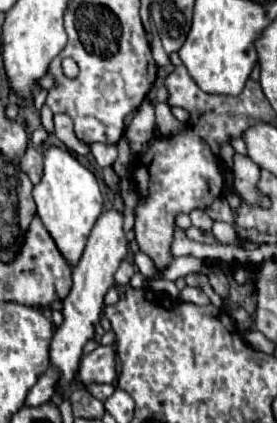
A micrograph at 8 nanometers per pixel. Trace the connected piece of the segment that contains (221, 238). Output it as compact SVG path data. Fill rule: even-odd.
M214 222L212 226L212 234L216 236L216 240L220 244L232 244L234 242L234 230L230 224L224 224L224 222Z

